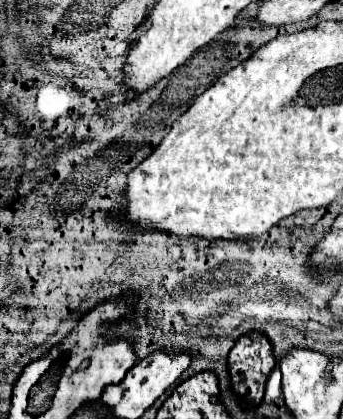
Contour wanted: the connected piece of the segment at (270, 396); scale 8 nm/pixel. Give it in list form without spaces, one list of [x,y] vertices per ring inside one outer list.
[[[275,369],[275,371],[271,371],[271,377],[269,377],[269,383],[265,389],[265,401],[275,403],[275,399],[279,395],[281,395],[281,375],[279,375],[279,369]]]

